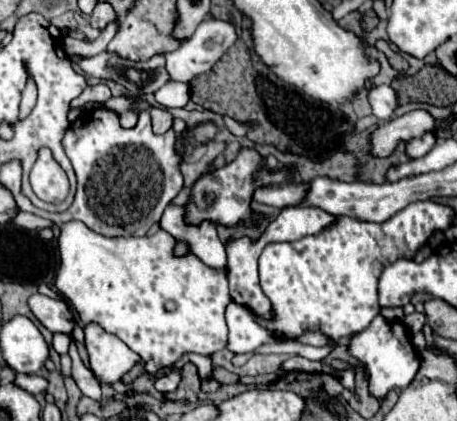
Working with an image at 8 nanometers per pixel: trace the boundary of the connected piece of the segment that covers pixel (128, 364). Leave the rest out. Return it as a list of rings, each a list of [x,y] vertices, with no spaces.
[[[98,323],[84,325],[84,343],[90,369],[100,385],[112,387],[126,371],[134,367],[134,363],[140,363],[140,357],[126,343],[104,331]]]

